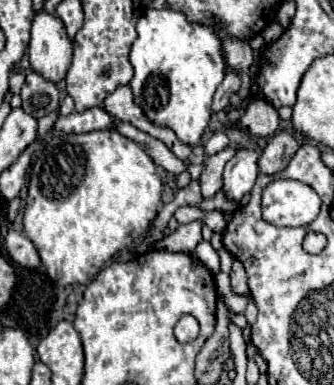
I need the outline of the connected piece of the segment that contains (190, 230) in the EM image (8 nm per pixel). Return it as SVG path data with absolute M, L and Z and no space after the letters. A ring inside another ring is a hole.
M196 220L196 222L190 222L190 224L182 224L182 226L178 226L176 232L172 232L172 234L164 236L162 240L158 240L154 244L154 248L156 250L174 250L174 252L192 254L196 244L202 240L200 228L202 228L202 220Z

